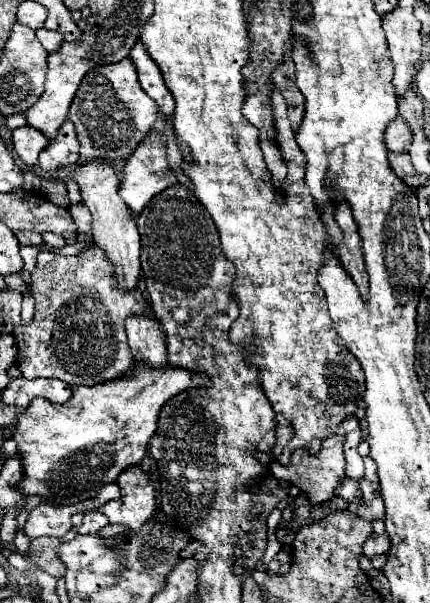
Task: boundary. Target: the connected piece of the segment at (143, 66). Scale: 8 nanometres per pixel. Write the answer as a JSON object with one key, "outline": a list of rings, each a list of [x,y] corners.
{"outline":[[[140,39],[134,43],[132,51],[128,53],[128,59],[134,63],[140,87],[158,103],[162,115],[172,115],[174,113],[174,99],[172,93],[168,91],[164,79],[160,77],[160,67],[156,61],[148,55],[146,47],[140,43]]]}

